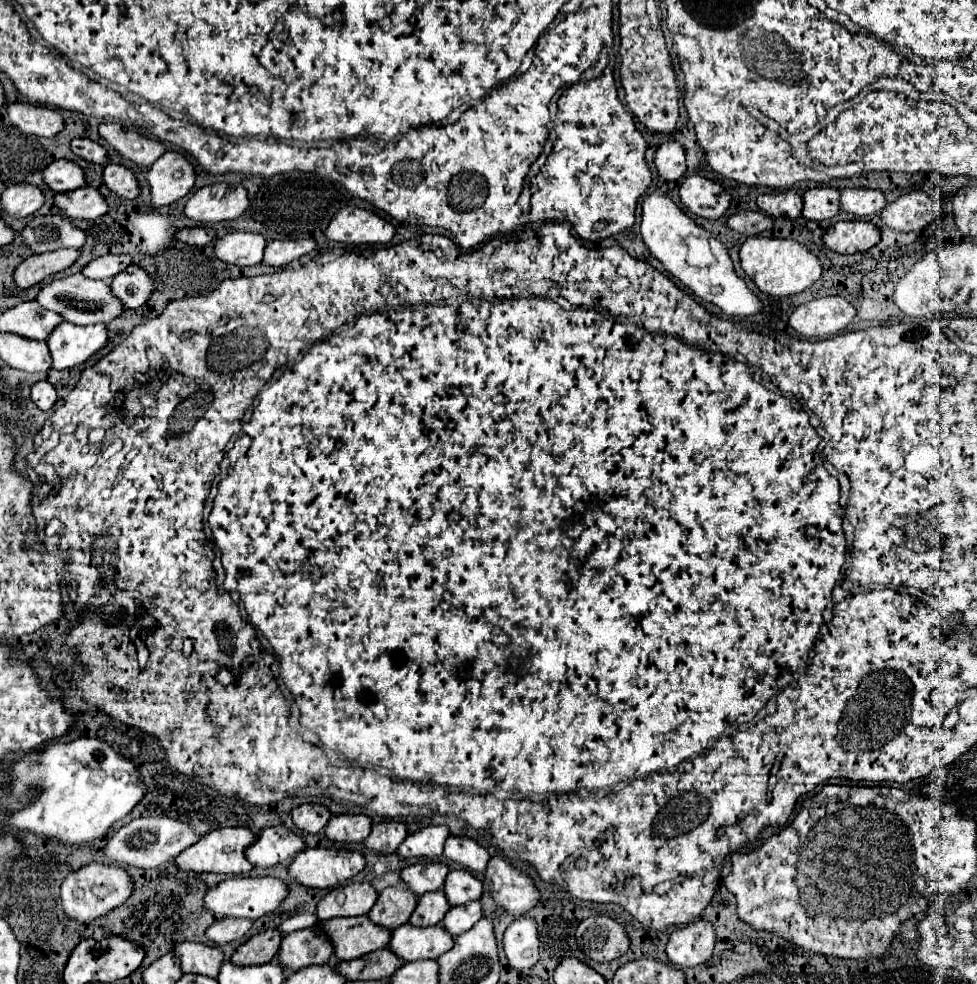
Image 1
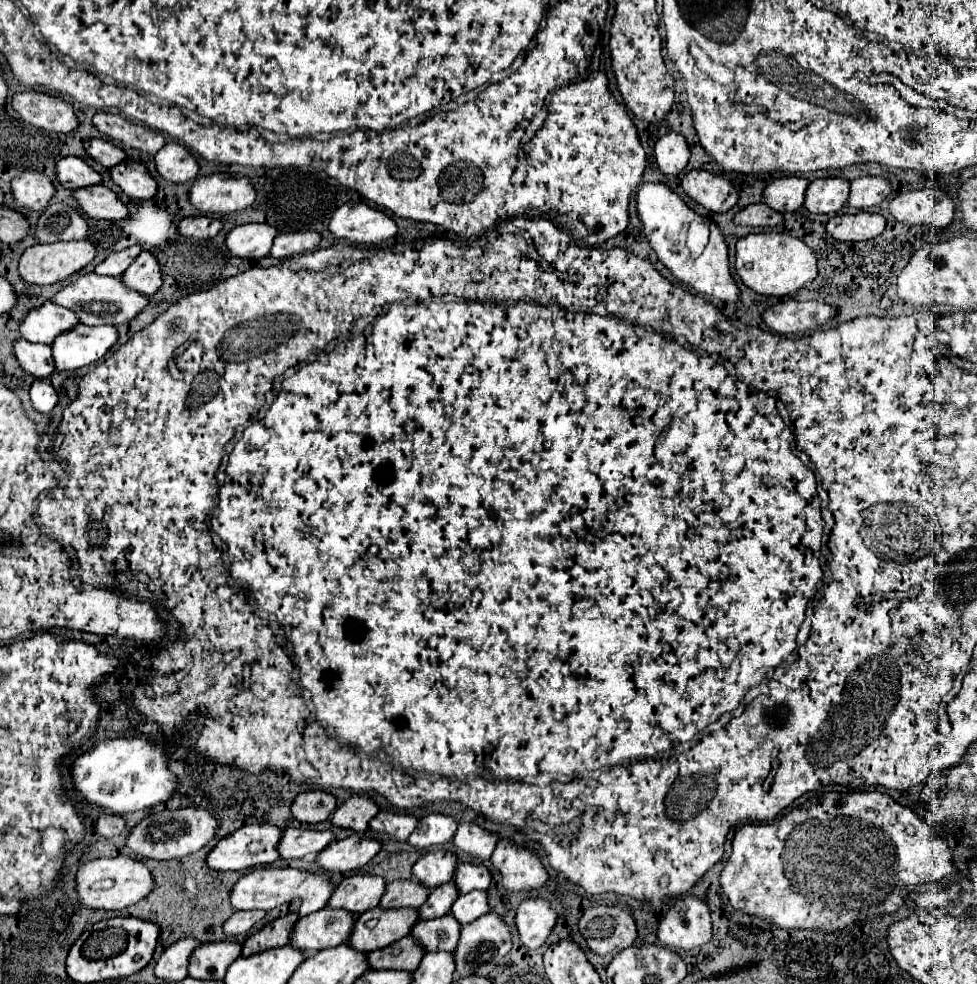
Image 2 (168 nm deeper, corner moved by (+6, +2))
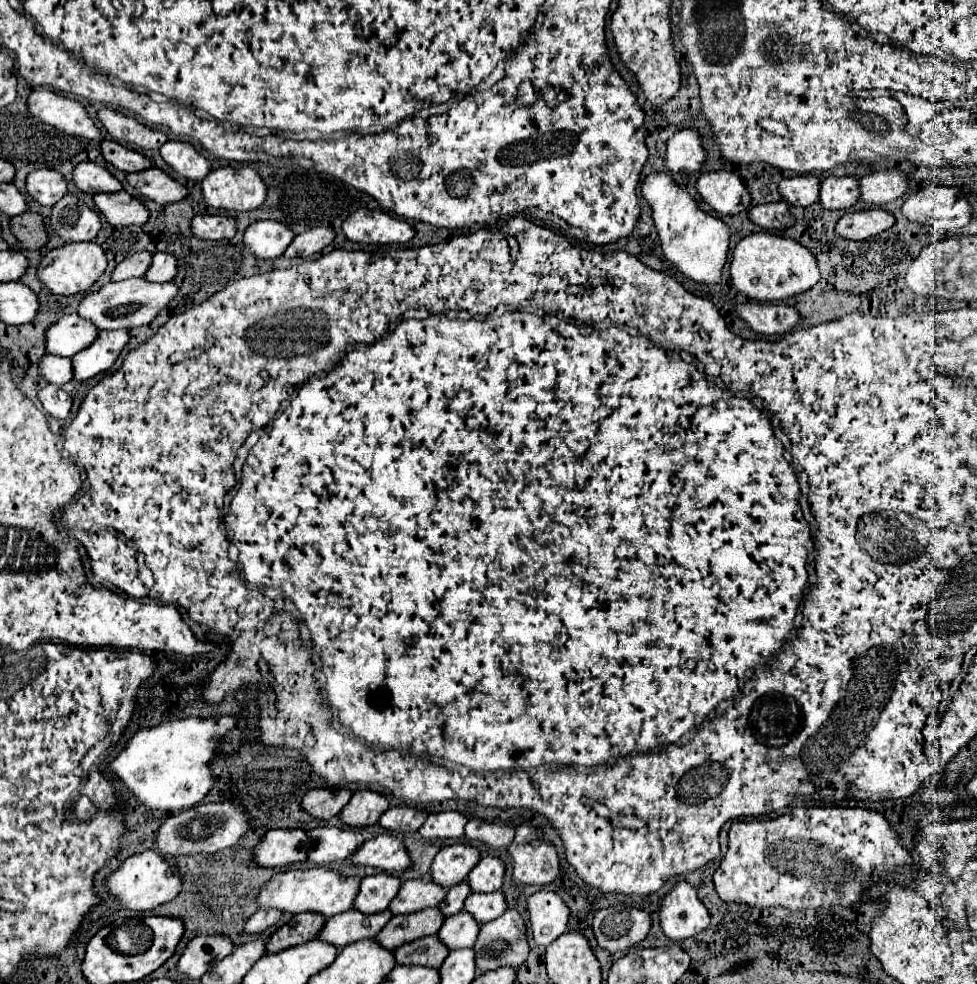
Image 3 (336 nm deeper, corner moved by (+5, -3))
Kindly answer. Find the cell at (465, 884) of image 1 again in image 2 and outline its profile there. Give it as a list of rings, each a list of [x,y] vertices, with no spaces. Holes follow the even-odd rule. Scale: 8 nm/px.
[[[459,864],[453,876],[453,882],[459,894],[469,894],[473,890],[487,890],[491,882],[491,874],[485,866],[477,864]]]

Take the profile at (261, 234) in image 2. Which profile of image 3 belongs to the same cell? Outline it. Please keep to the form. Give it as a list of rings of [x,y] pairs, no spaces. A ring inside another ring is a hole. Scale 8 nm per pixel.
[[[256,221],[246,229],[244,245],[260,259],[276,259],[282,257],[294,237],[294,231],[286,223]]]

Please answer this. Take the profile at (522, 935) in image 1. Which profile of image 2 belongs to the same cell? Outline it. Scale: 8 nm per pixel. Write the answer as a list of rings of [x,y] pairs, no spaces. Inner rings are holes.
[[[527,898],[519,904],[515,914],[515,926],[519,932],[521,946],[527,950],[537,950],[545,944],[551,928],[555,926],[557,914],[551,910],[547,900]]]

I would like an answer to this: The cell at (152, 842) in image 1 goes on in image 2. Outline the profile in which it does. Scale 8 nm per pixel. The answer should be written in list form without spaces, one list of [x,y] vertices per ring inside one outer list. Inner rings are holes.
[[[183,808],[183,810],[163,810],[161,814],[149,814],[143,818],[127,836],[125,846],[137,860],[171,860],[183,858],[187,854],[203,848],[217,830],[215,818],[203,808]]]

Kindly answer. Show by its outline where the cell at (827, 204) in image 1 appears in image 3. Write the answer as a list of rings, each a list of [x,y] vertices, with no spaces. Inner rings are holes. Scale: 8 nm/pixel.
[[[828,177],[822,181],[820,203],[826,209],[850,209],[860,199],[856,177]]]

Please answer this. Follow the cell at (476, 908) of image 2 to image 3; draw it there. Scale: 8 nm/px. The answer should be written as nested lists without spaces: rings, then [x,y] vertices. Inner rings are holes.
[[[502,891],[472,893],[466,899],[464,909],[470,911],[474,915],[474,919],[478,919],[478,923],[488,923],[488,921],[500,917],[508,909],[508,903],[506,903]]]

